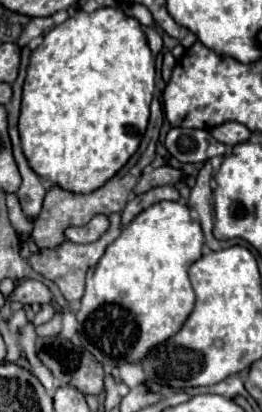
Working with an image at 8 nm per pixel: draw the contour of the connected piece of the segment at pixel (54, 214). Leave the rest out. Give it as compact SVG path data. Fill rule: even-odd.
M143 141L141 147L137 149L137 153L127 161L127 165L113 177L109 179L103 187L99 187L97 191L93 193L87 193L87 195L77 195L77 193L71 193L71 191L65 191L65 189L59 189L59 187L51 187L45 195L45 201L43 201L43 209L39 213L39 217L33 221L33 231L29 233L29 239L35 241L35 245L39 249L55 249L59 245L63 245L67 241L65 237L65 231L69 227L83 227L91 221L91 217L103 213L103 215L111 215L111 213L119 213L123 211L125 203L127 203L127 197L133 189L133 185L137 183L141 171L153 161L155 157L155 147L153 147L155 141Z

